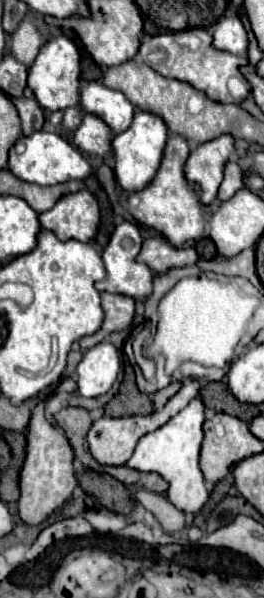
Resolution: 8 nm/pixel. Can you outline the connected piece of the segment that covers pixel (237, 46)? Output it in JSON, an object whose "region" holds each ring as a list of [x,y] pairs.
{"region":[[[222,17],[214,27],[214,41],[212,47],[220,51],[228,51],[234,55],[246,55],[248,51],[248,37],[240,17]]]}

